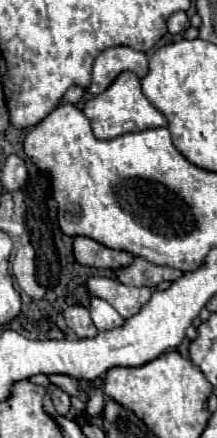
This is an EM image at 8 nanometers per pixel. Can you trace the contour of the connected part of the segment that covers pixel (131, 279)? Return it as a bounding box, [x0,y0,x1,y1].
[118,257,178,287]

